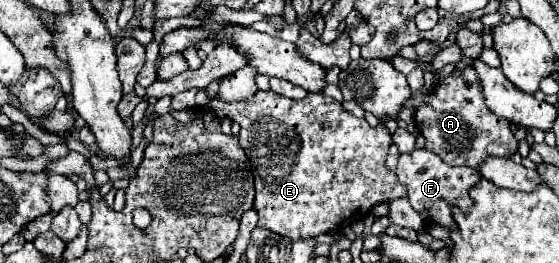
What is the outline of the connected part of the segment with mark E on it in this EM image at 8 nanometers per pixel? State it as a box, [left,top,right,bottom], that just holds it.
[208,91,406,241]

